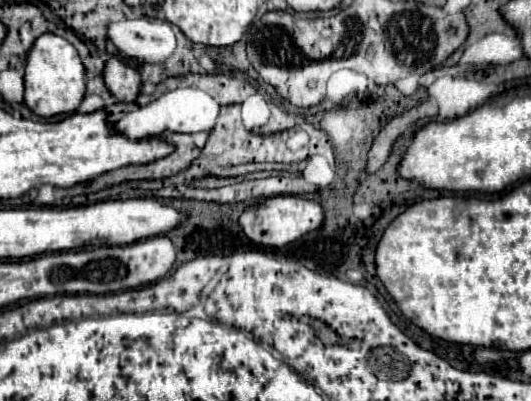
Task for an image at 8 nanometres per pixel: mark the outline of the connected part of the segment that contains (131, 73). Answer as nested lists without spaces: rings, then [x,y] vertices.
[[[110,58],[104,68],[104,82],[110,94],[120,98],[122,102],[134,102],[140,94],[140,74],[138,70],[126,66],[120,58]]]

